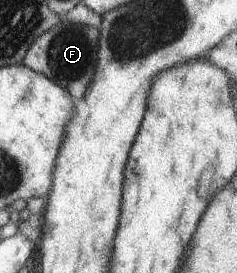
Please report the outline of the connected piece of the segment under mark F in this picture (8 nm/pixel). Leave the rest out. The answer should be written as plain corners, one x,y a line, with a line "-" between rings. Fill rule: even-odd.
84,24
56,25
32,41
21,64
61,86
73,100
80,100
94,74
97,43
97,28

